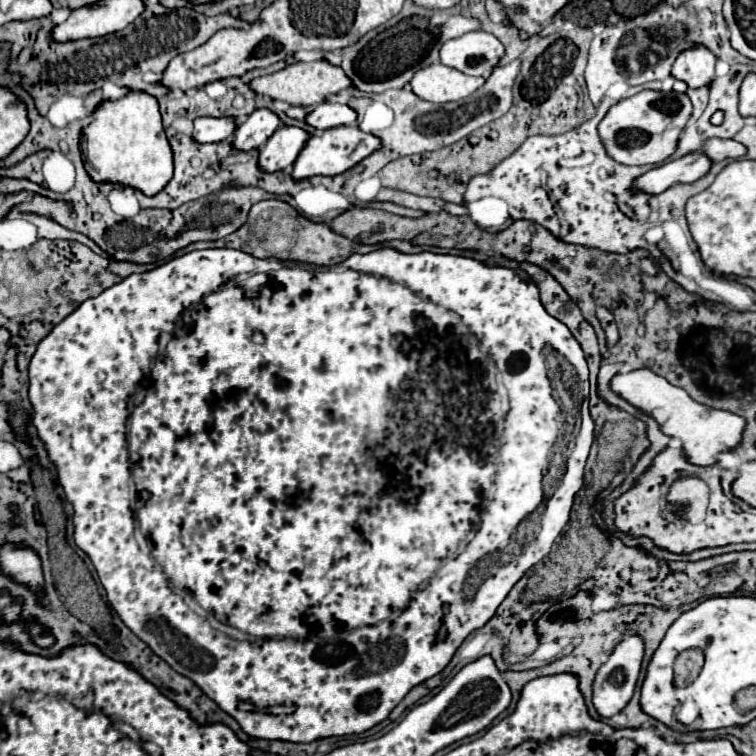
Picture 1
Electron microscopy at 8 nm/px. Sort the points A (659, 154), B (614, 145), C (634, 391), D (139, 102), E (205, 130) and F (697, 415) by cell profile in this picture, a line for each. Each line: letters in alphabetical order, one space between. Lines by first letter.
A B
C F
D
E

